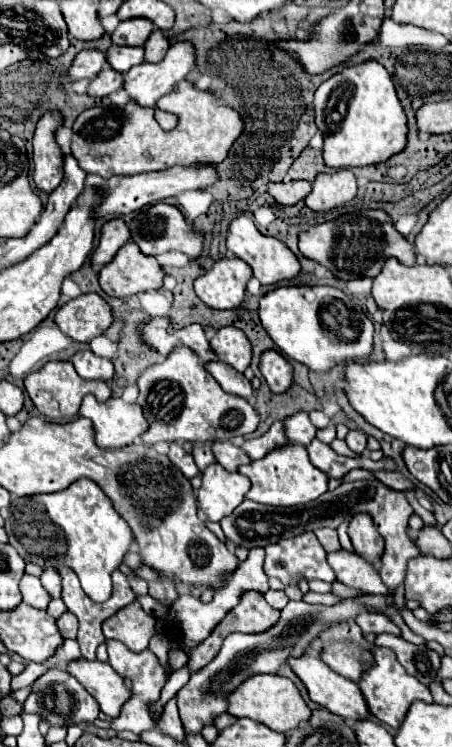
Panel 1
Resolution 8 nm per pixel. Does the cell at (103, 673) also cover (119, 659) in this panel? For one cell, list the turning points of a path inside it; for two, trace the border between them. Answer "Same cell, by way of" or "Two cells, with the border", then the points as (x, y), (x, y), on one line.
Two cells, with the border (108, 662), (113, 667), (113, 670), (116, 670), (121, 675), (121, 678), (124, 679)

